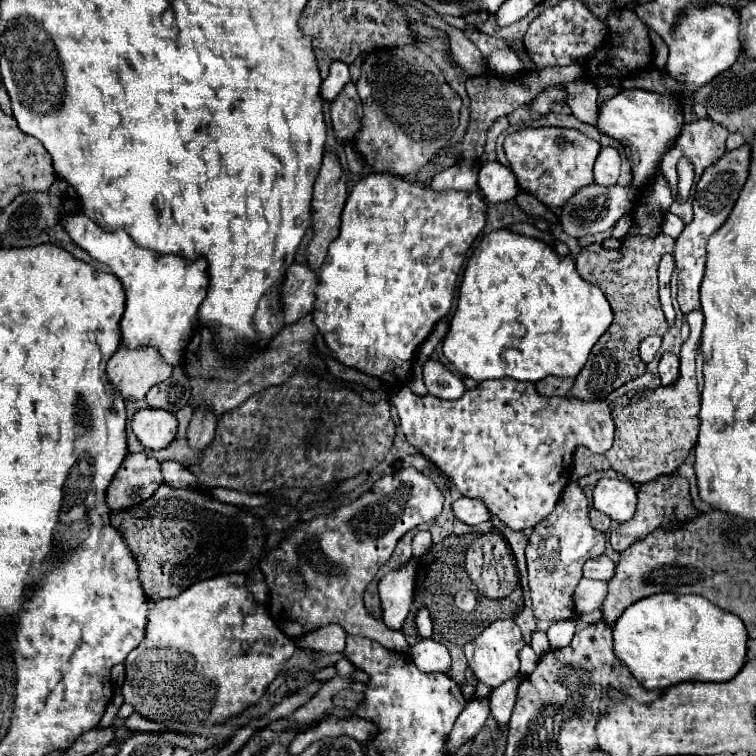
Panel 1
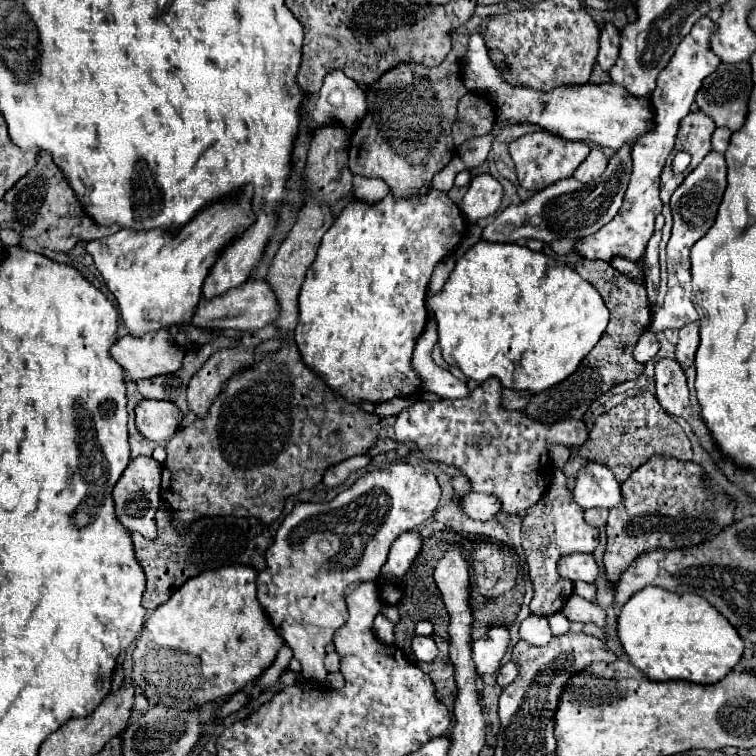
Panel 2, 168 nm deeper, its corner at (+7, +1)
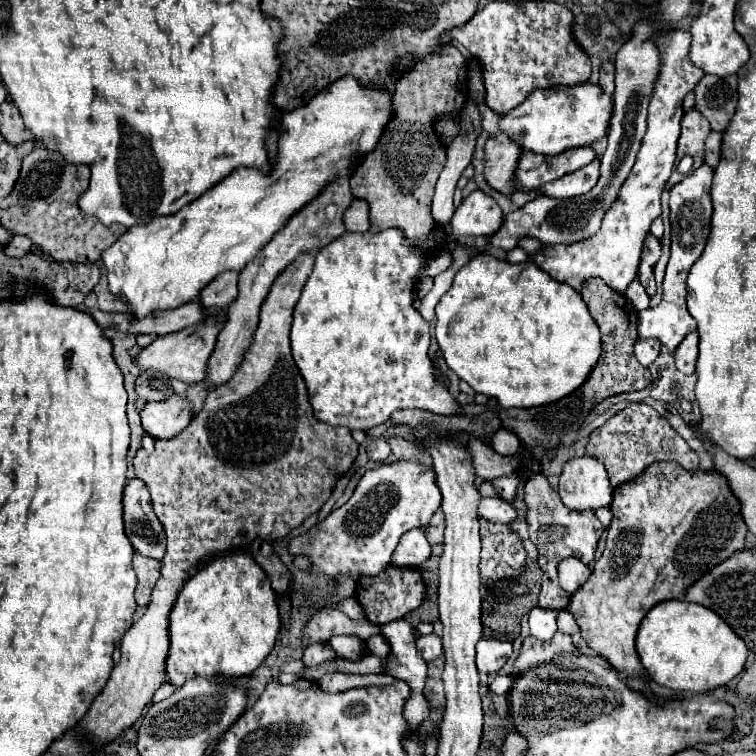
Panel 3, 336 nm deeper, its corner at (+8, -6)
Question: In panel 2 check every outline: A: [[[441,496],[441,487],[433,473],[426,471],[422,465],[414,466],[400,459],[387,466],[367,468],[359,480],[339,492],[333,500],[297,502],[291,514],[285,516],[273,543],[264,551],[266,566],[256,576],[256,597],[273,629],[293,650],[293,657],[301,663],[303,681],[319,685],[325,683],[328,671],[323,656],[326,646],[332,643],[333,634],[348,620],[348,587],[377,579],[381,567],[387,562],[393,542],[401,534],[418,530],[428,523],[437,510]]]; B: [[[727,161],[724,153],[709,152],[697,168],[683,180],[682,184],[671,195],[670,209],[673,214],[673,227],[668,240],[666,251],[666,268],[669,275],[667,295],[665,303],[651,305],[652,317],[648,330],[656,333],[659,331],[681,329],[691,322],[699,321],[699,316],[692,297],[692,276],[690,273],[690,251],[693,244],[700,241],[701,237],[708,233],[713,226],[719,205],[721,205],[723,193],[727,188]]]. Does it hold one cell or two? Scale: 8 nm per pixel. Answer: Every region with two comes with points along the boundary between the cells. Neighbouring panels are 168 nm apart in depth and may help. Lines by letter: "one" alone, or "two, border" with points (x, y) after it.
A: one
B: one

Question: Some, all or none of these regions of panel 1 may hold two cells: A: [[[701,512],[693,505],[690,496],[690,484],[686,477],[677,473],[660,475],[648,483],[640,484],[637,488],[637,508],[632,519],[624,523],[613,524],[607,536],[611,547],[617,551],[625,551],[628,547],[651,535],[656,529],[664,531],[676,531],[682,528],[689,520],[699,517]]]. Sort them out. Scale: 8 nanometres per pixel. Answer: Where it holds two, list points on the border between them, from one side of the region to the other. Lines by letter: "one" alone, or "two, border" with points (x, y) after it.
A: one

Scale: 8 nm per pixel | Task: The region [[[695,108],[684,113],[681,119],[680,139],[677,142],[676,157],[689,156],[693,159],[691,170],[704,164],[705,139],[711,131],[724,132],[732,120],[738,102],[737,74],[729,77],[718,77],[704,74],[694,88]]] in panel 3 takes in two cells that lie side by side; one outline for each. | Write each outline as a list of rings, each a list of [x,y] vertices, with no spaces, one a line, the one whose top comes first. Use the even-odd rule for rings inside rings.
[[[704,74],[693,91],[695,109],[707,119],[711,131],[724,132],[738,102],[737,74],[729,77]]]
[[[692,108],[681,119],[680,139],[677,142],[676,157],[689,156],[693,159],[691,170],[704,164],[705,139],[711,133],[707,119]]]

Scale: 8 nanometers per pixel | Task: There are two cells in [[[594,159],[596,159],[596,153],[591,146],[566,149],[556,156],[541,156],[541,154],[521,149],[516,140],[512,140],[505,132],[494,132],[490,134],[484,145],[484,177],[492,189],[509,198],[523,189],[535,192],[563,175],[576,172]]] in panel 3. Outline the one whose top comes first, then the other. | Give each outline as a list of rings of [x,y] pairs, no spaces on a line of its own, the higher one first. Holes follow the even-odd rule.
[[[494,132],[484,145],[484,177],[486,183],[509,198],[522,188],[517,184],[517,161],[522,154],[520,145],[505,132]]]
[[[591,146],[566,149],[556,156],[541,156],[529,150],[522,150],[517,161],[517,184],[529,192],[535,192],[545,184],[560,179],[588,165],[596,159]]]

